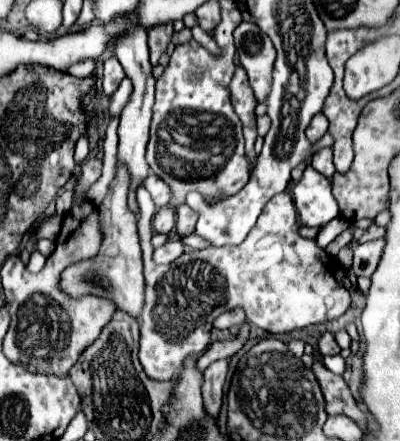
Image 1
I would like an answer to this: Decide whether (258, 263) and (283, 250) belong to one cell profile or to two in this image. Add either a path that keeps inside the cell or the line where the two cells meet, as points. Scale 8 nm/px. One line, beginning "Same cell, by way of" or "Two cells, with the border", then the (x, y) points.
Same cell, by way of (270, 259)

